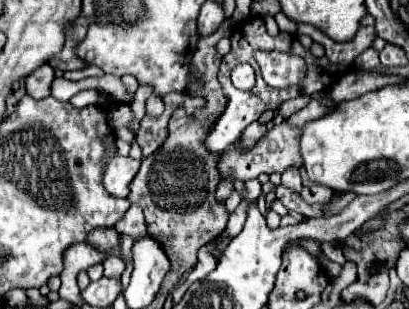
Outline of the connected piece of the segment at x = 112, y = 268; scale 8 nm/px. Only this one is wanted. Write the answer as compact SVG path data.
M107 258L103 262L103 268L105 268L105 278L117 278L121 272L123 272L123 262L119 262L119 258Z

